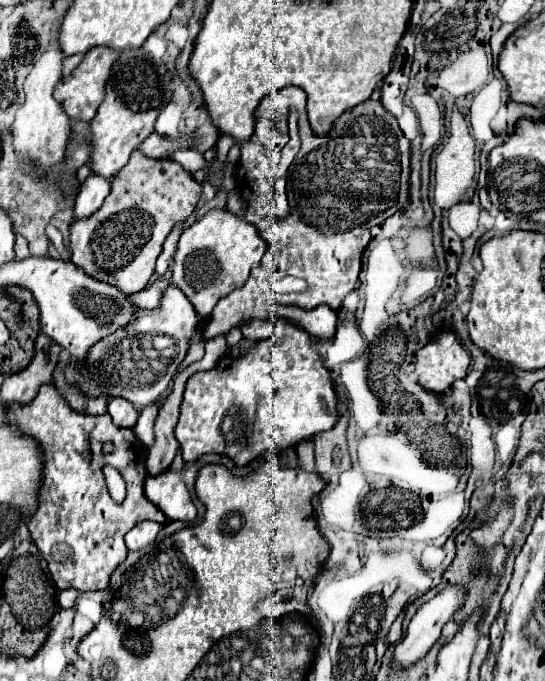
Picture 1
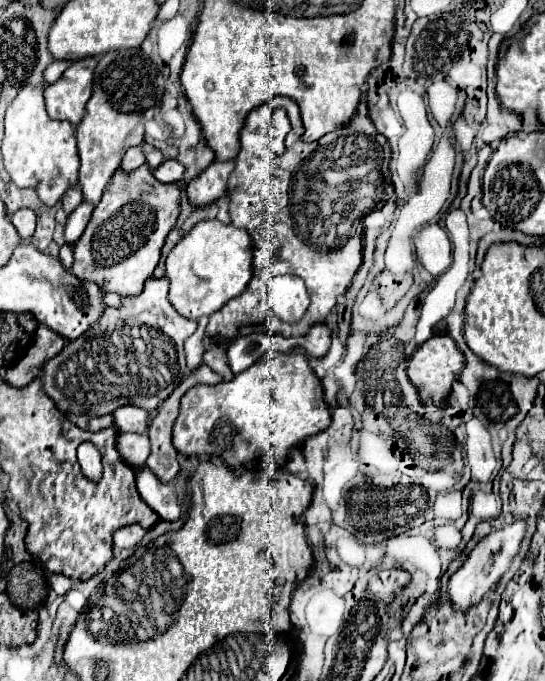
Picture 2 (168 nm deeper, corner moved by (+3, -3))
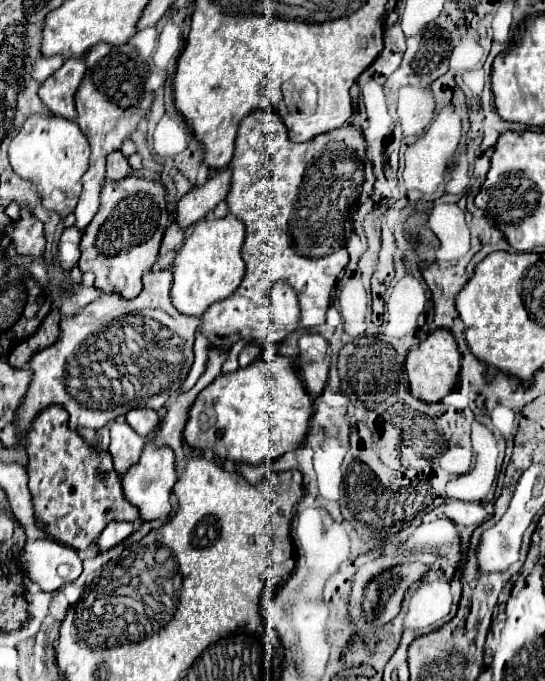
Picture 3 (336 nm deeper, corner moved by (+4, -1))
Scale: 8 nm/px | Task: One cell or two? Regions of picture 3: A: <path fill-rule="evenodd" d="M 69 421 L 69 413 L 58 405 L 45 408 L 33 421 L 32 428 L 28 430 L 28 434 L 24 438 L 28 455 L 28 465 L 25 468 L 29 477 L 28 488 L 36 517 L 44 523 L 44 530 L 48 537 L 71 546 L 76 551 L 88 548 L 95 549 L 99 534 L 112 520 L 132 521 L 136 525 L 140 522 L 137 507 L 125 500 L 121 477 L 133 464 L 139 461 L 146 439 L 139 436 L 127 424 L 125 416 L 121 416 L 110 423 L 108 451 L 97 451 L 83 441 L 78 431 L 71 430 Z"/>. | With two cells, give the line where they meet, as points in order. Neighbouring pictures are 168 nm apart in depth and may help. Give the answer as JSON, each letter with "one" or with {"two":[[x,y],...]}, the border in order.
{"A":{"two":[[108,450],[114,469],[120,477]]}}

